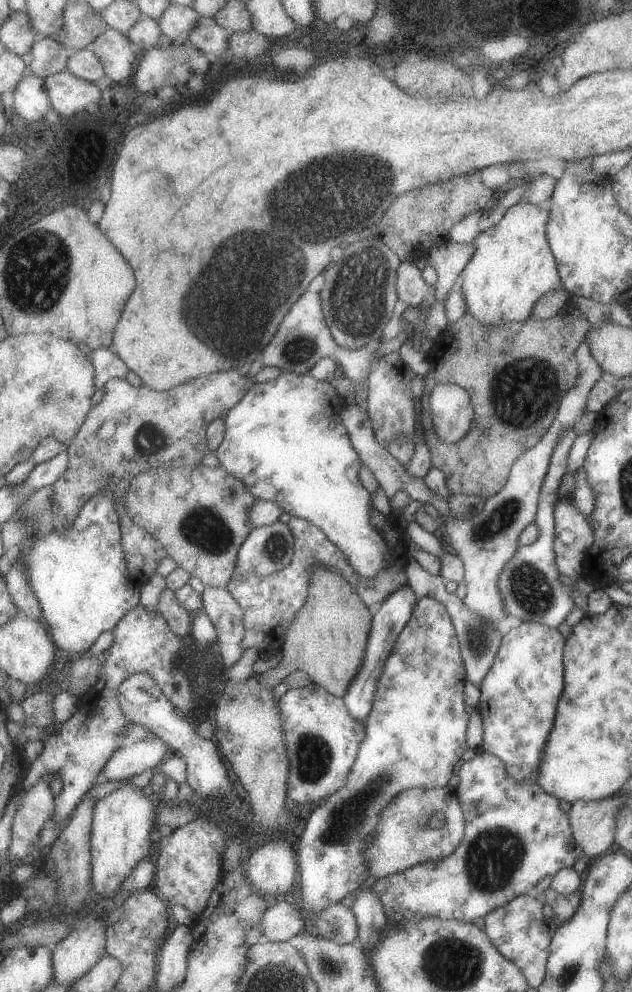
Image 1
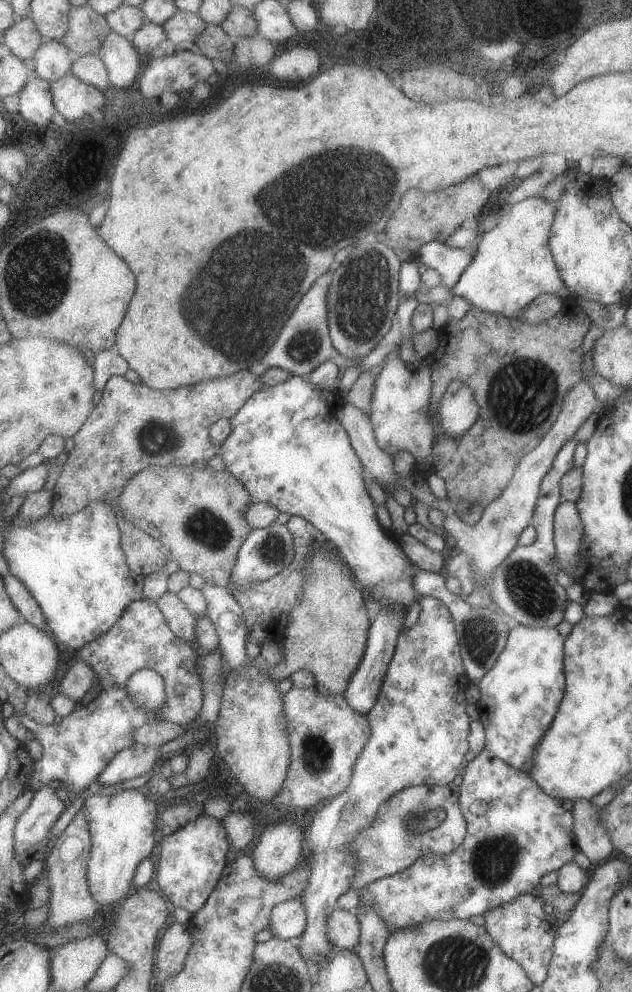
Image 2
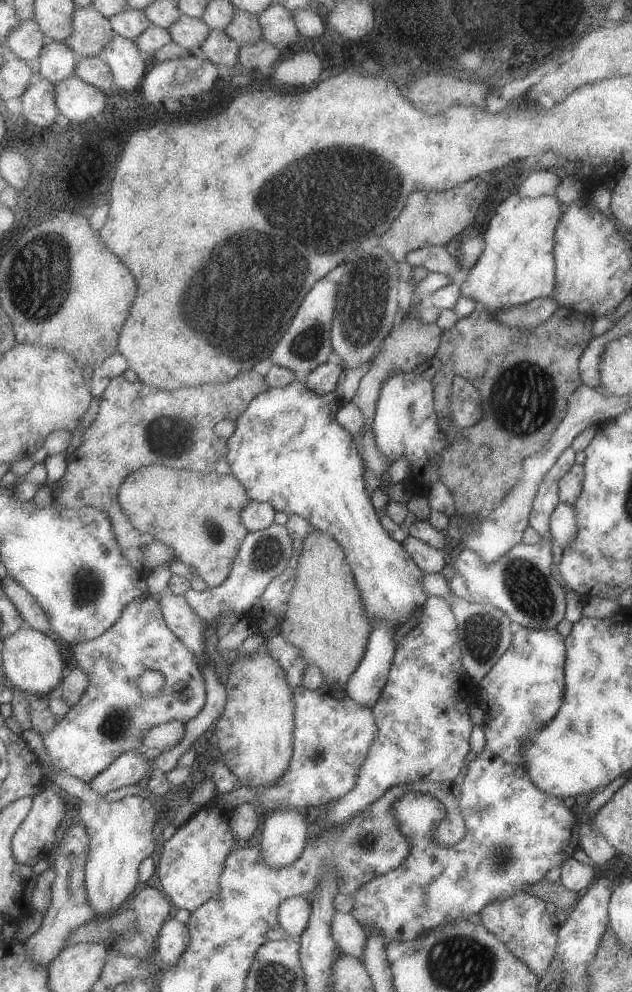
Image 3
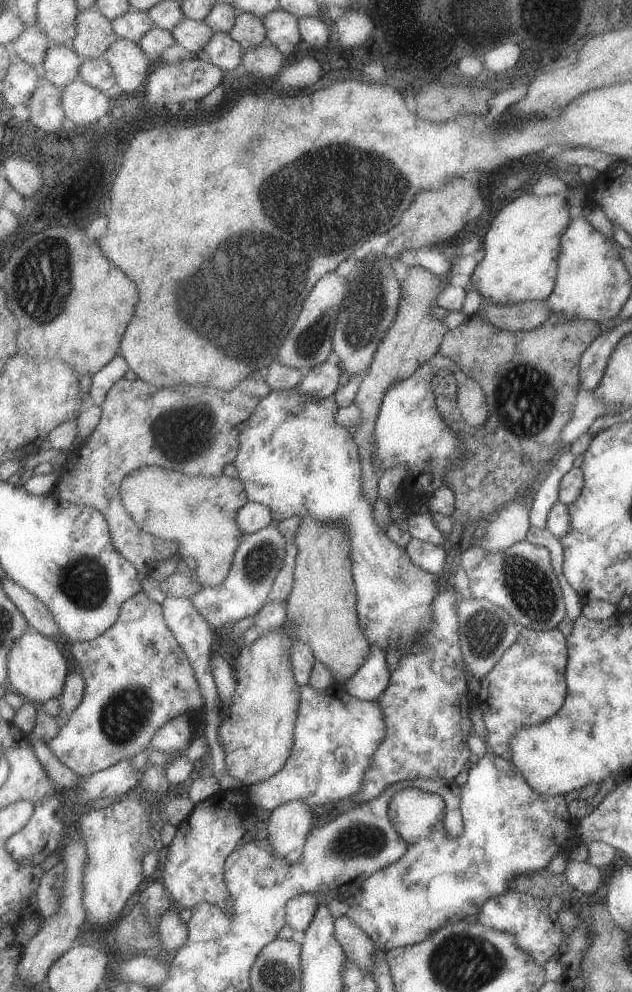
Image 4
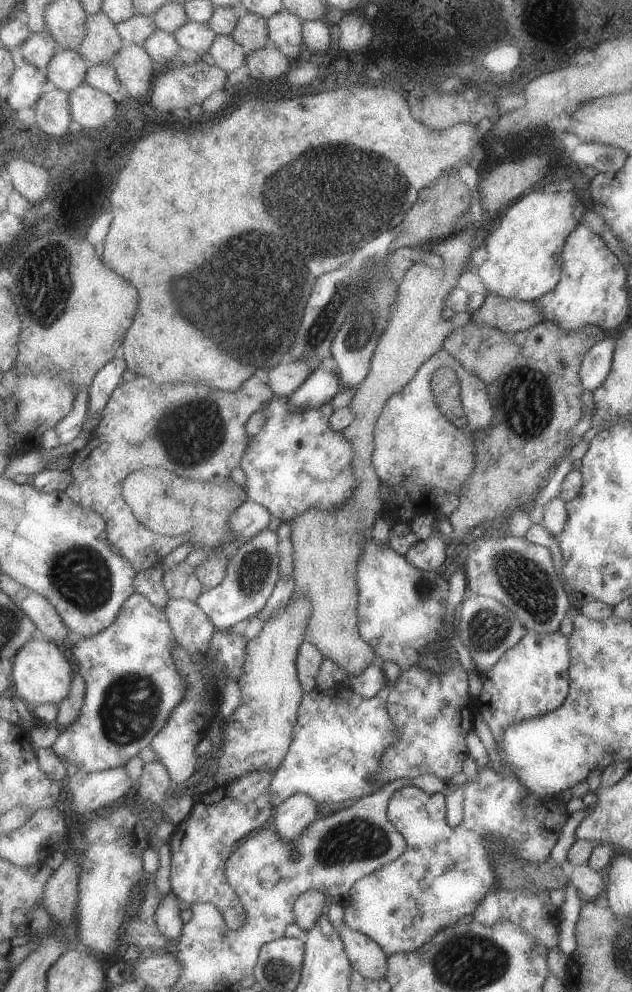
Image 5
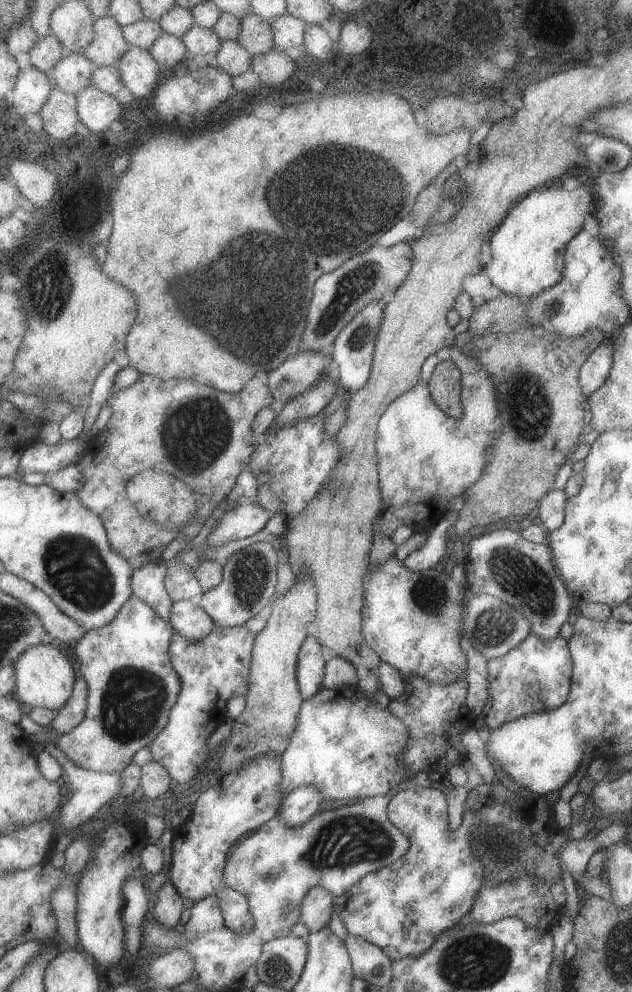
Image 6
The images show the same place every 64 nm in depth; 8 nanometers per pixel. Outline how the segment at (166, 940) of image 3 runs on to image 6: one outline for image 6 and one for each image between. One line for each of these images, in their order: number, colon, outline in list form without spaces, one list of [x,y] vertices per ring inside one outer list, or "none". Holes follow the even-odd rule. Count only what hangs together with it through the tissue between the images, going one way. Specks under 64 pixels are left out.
4: [[[173,906],[167,914],[163,914],[161,922],[159,922],[159,934],[161,934],[161,942],[163,942],[163,950],[161,954],[169,954],[169,952],[179,952],[183,948],[183,944],[187,944],[189,938],[189,924],[185,924],[179,916],[181,908]]]
5: [[[173,890],[157,910],[159,928],[169,940],[181,940],[181,936],[183,936],[183,932],[187,928],[187,924],[183,922],[183,916],[181,916],[183,910],[185,910],[185,904]]]
6: [[[173,882],[163,884],[163,888],[159,888],[157,892],[157,904],[153,914],[157,916],[157,920],[167,926],[169,930],[177,930],[181,928],[181,914],[185,910],[185,896],[177,890],[177,886]]]

